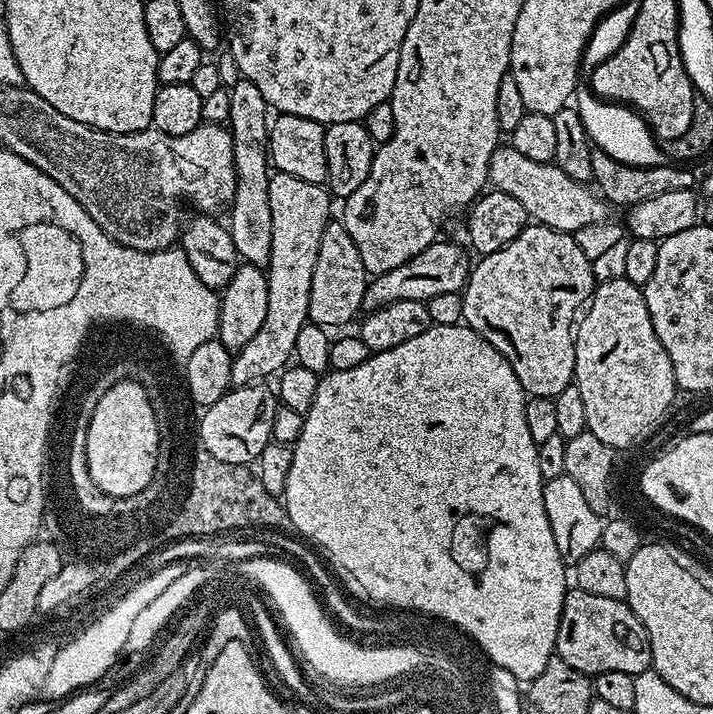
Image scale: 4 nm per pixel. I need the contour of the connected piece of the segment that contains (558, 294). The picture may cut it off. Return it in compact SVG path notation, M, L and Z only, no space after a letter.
M529 223L518 238L475 261L462 292L463 323L477 330L497 328L512 347L512 369L525 393L554 398L576 379L578 317L598 281L575 235L546 225Z

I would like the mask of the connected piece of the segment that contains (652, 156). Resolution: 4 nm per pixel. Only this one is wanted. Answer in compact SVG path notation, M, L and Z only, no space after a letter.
M584 82L577 83L574 104L593 145L602 149L615 161L622 162L624 165L636 165L639 168L665 163L665 151L661 147L659 150L659 143L647 121L631 107L599 100Z

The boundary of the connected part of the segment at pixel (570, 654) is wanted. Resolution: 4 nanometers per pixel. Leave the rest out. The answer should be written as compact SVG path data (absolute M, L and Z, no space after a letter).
M579 590L569 591L564 598L555 655L585 674L622 670L637 677L652 668L648 635L634 610L624 600L598 598L598 594Z

